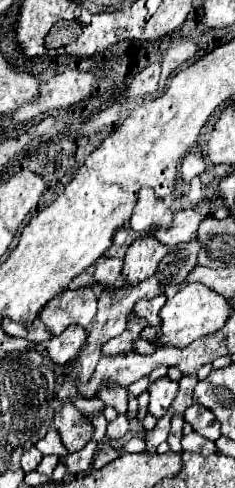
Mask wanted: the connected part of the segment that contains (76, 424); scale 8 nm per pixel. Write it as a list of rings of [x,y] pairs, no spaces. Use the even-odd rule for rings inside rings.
[[[65,403],[55,411],[53,425],[69,453],[81,451],[91,441],[93,427],[89,427],[89,421],[71,403]]]

